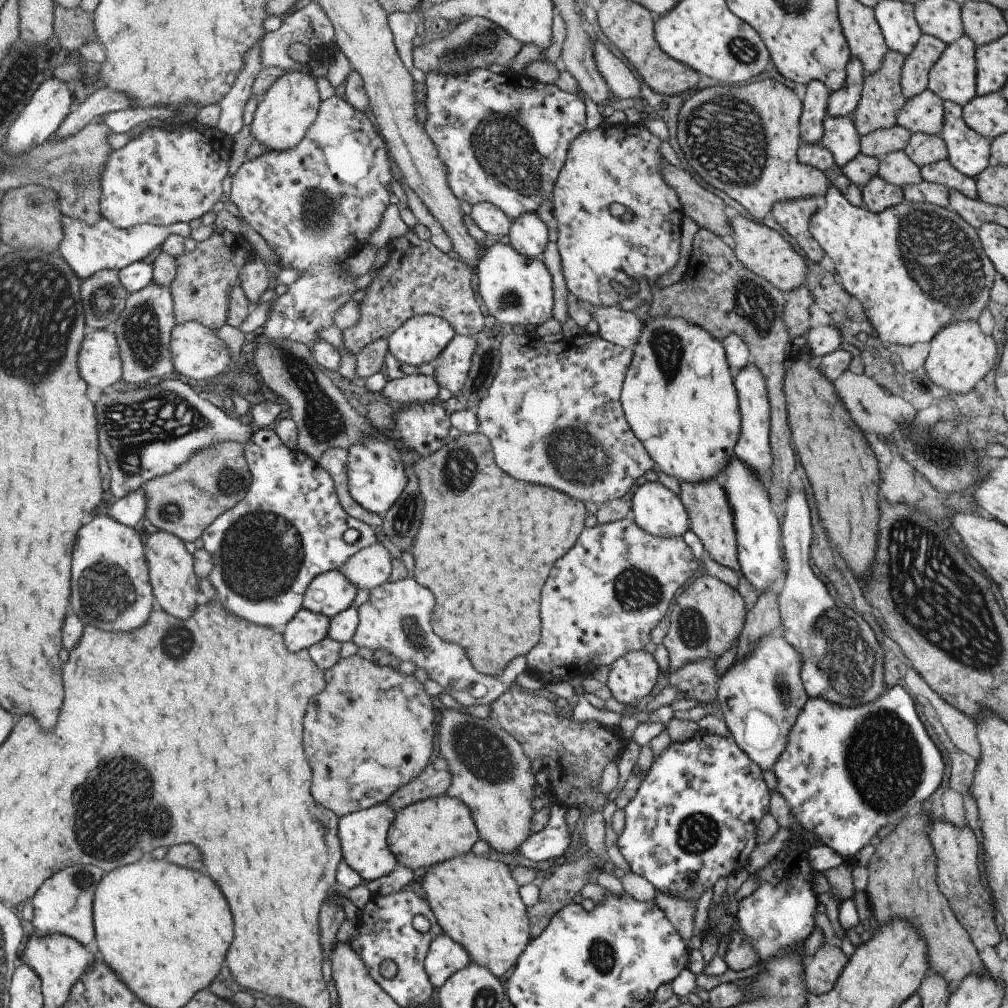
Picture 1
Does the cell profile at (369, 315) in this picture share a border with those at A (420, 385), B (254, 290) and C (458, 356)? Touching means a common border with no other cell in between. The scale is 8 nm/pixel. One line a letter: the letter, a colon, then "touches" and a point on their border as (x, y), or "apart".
A: apart
B: apart
C: touches (463, 334)

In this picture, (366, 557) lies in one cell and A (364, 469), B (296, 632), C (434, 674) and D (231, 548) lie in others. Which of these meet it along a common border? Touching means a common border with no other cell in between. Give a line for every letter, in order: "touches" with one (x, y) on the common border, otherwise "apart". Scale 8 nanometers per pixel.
A: apart
B: apart
C: touches (378, 585)
D: touches (356, 551)

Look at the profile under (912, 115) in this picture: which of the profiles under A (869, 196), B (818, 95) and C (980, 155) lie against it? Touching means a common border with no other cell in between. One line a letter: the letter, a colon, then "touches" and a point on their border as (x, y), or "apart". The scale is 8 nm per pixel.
A: apart
B: apart
C: touches (941, 117)

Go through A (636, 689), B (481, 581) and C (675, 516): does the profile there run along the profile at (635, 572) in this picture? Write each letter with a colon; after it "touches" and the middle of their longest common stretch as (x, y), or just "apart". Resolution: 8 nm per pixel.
A: touches (623, 654)
B: touches (542, 586)
C: touches (651, 533)

